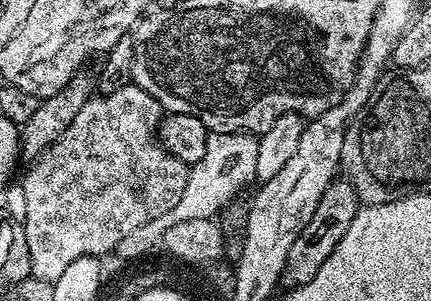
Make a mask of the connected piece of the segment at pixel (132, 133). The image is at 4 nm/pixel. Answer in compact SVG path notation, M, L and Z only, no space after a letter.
M128 83L124 87L120 87L120 91L91 97L88 103L84 103L84 107L80 107L80 115L76 115L76 119L72 119L68 131L64 131L64 135L60 135L60 139L51 143L45 153L31 164L34 166L27 171L26 178L22 181L23 214L21 213L21 222L24 227L24 235L28 239L30 271L33 276L40 278L41 281L52 283L56 279L60 279L60 275L64 275L66 268L71 263L76 263L76 259L81 257L101 258L102 253L113 254L117 250L120 239L124 239L124 235L128 235L128 231L132 231L135 227L144 227L144 223L152 223L152 219L160 219L160 215L164 215L176 207L176 199L180 199L180 195L184 195L184 183L188 183L190 166L178 159L176 155L170 154L162 145L158 134L159 122L158 101L139 85Z

